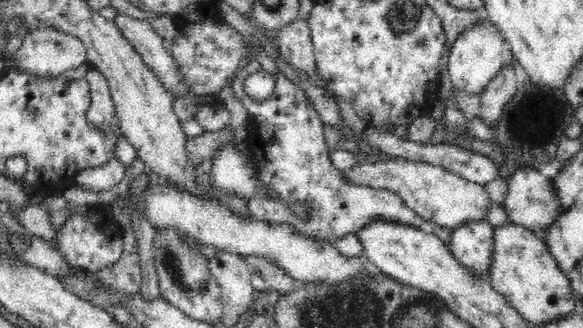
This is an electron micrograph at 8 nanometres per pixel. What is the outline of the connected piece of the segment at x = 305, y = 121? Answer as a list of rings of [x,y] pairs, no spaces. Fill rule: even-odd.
[[[251,60],[236,73],[231,83],[234,95],[247,109],[250,125],[247,147],[259,171],[259,178],[280,197],[267,202],[249,201],[247,207],[252,218],[271,224],[291,224],[296,233],[331,244],[344,235],[356,234],[361,227],[377,219],[407,224],[415,229],[428,227],[427,222],[419,218],[413,209],[409,209],[396,193],[381,188],[357,186],[341,174],[341,170],[331,162],[331,151],[326,144],[324,124],[318,111],[307,102],[306,93],[282,72],[276,76],[277,84],[269,99],[251,99],[245,93],[244,81],[249,75],[261,70],[259,61]],[[291,201],[300,201],[306,205],[307,221],[289,208]]]

